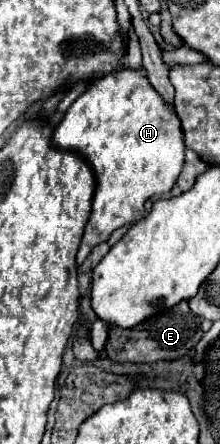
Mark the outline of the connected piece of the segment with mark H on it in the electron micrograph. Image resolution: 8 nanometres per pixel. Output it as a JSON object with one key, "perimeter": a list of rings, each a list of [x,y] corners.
{"perimeter":[[[121,69],[89,85],[67,109],[51,141],[55,149],[83,157],[95,175],[91,217],[77,253],[79,265],[89,251],[105,243],[115,229],[143,219],[145,201],[157,193],[171,191],[185,159],[181,121],[173,109],[167,109],[167,105],[159,101],[159,93],[155,93],[147,77],[143,77],[143,69]]]}

